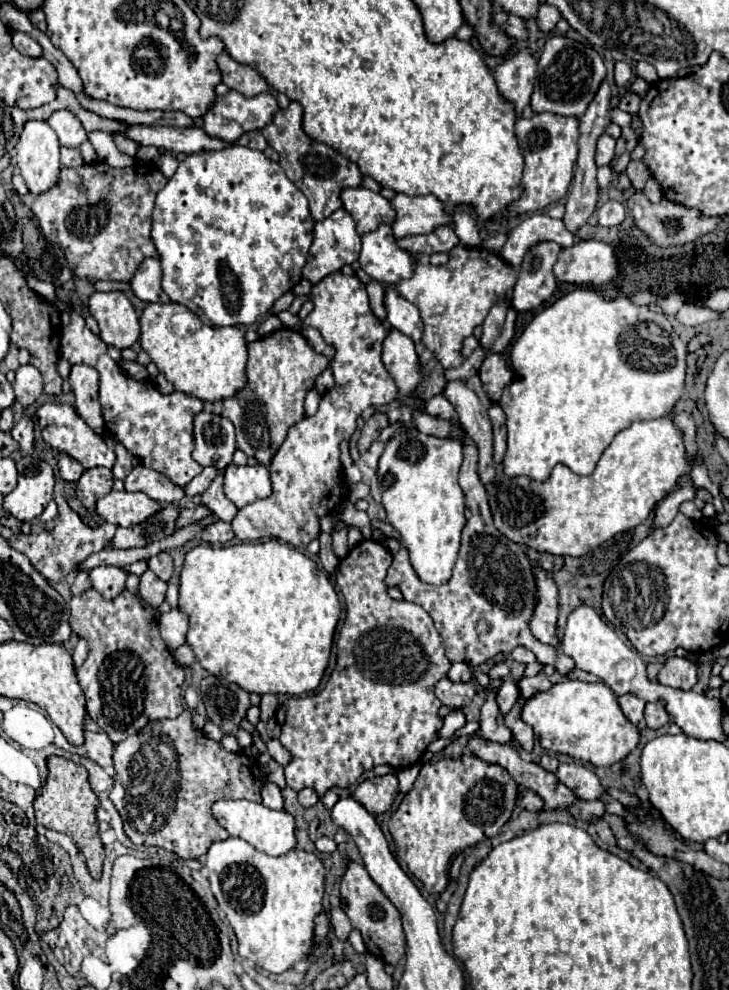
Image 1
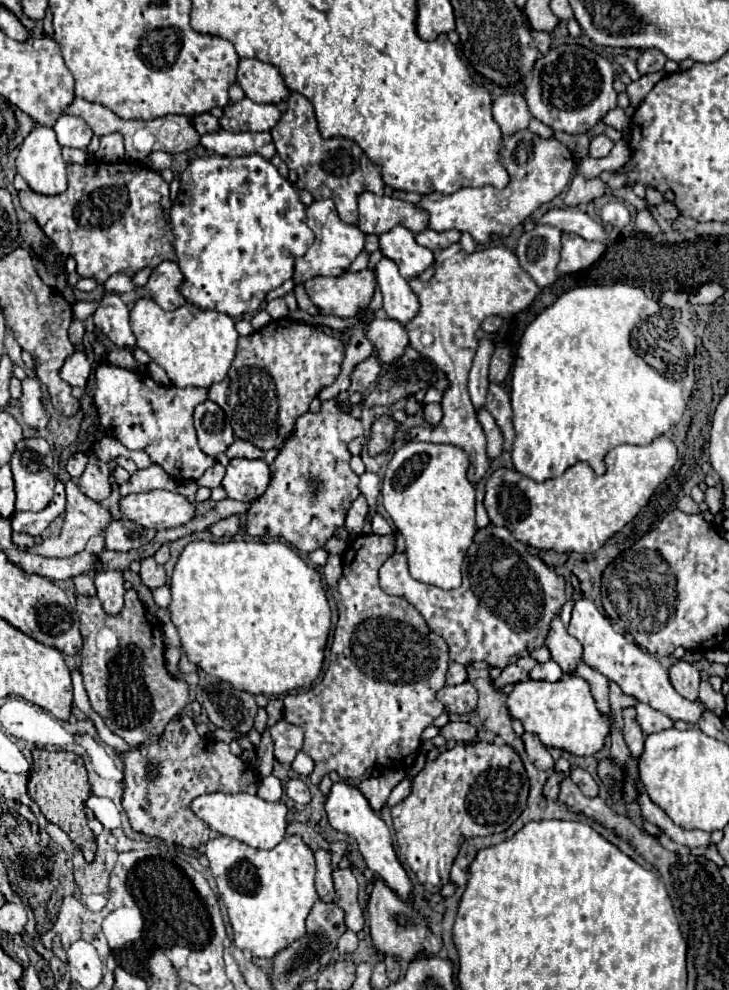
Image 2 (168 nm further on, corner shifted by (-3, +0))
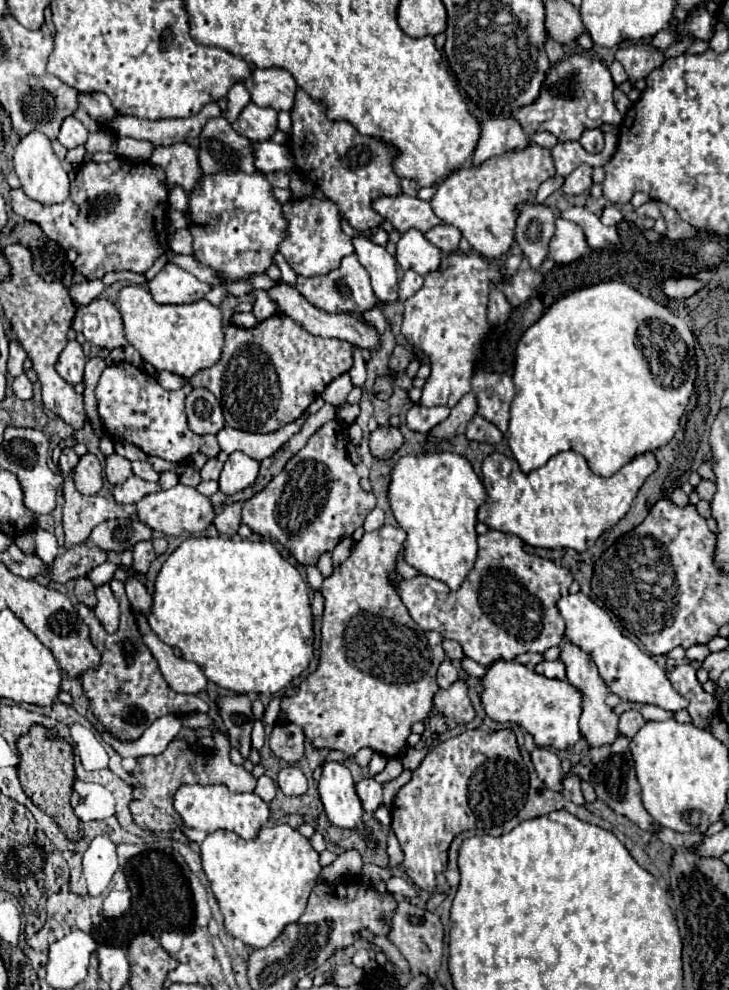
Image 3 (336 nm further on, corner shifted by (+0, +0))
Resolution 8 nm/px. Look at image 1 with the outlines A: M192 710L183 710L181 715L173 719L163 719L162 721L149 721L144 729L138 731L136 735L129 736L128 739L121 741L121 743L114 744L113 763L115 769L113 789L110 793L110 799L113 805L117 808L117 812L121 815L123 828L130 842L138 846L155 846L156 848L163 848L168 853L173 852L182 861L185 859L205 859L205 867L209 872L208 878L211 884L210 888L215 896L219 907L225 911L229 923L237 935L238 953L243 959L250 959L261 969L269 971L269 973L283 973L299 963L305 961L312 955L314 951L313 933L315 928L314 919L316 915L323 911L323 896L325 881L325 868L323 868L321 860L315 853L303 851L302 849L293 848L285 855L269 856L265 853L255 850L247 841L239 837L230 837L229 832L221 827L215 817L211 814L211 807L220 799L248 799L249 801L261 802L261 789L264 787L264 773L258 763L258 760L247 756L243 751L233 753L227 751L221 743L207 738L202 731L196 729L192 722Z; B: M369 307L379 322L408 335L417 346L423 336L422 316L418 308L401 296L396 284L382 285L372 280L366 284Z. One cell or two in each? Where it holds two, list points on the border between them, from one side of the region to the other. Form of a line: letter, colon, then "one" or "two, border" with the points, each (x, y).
A: two, border (229, 836), (214, 842), (207, 849), (203, 857)
B: two, border (384, 285), (383, 305), (385, 322)

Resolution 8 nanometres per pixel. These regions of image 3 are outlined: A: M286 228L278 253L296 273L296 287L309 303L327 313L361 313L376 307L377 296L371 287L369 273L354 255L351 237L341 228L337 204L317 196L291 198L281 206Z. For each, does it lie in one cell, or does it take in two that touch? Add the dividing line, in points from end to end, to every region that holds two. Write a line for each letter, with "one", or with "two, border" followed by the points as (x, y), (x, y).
A: two, border (353, 254), (347, 254), (334, 269), (325, 274), (315, 276), (296, 275)

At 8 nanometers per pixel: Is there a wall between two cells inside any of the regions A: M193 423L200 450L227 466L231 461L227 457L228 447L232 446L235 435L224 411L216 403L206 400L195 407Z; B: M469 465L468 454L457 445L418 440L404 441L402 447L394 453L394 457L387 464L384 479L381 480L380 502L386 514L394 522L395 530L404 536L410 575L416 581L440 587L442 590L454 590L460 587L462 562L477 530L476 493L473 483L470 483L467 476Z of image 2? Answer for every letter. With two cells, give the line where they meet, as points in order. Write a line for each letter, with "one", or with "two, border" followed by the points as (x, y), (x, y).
A: one
B: one

